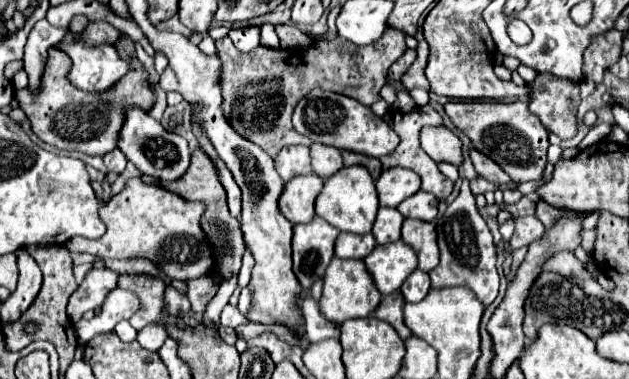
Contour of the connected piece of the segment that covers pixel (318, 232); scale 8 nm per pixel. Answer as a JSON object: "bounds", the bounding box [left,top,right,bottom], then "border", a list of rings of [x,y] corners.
{"bounds":[293,217,339,289],"border":[[[321,217],[293,227],[293,271],[303,289],[309,289],[317,279],[325,277],[337,235],[339,229]]]}

